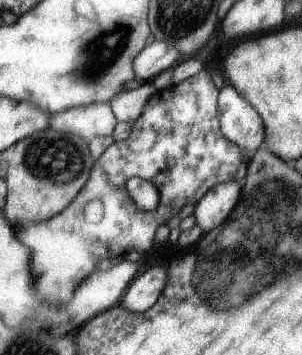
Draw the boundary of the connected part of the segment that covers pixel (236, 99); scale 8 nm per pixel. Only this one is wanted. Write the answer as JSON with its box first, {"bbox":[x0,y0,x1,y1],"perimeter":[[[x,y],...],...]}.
{"bbox":[218,83,266,153],"perimeter":[[[226,83],[218,97],[221,129],[230,141],[241,146],[242,151],[253,153],[266,140],[266,129],[261,114],[238,90]]]}

